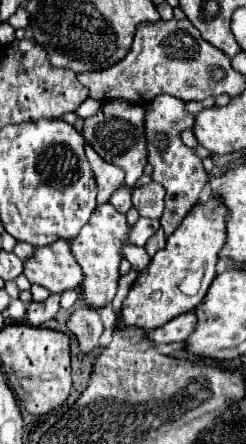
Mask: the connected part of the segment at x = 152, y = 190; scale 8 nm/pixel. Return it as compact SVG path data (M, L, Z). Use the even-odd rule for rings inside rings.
M152 181L132 193L132 203L134 203L136 211L140 213L140 217L158 219L162 215L162 207L164 207L164 191L162 191L162 187L158 187L158 183Z

